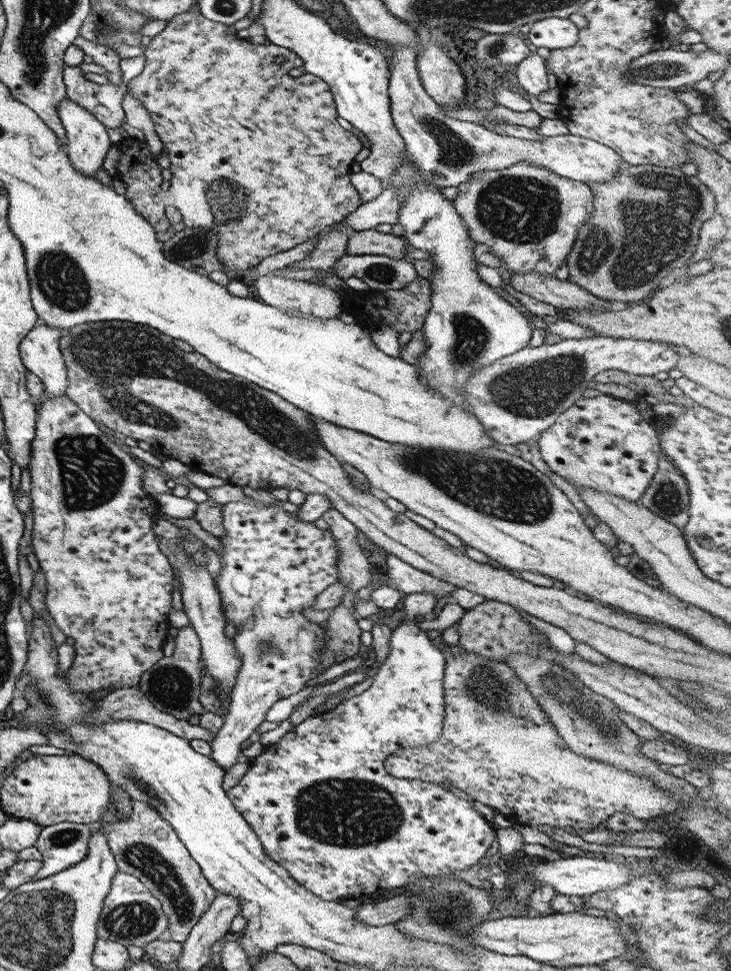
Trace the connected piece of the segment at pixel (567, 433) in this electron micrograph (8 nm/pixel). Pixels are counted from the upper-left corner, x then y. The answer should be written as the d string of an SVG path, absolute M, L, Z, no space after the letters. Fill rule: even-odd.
M603 394L577 399L569 408L558 414L551 426L538 434L537 448L547 468L565 482L599 493L614 494L615 497L625 499L627 503L641 499L655 474L660 457L660 446L653 425L643 420L631 402Z

